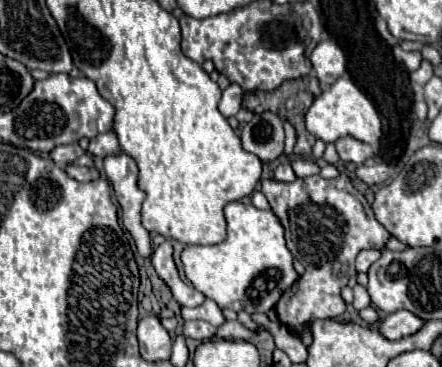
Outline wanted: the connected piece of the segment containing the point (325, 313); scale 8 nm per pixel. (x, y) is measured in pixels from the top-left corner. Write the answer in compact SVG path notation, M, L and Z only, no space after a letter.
M344 172L332 180L324 180L322 176L296 178L290 184L278 182L274 178L262 180L262 194L268 198L272 212L278 216L280 224L284 226L286 246L292 252L292 256L298 262L302 262L302 266L306 268L306 272L280 296L276 304L278 320L292 332L302 332L306 324L312 324L314 320L320 320L320 318L342 316L346 310L346 304L340 298L340 290L348 284L348 278L354 274L354 260L358 252L382 250L390 240L390 232L374 218L370 206L360 202L360 198L354 196L356 192L348 192L348 190L356 190L356 188L352 186L352 180Z

